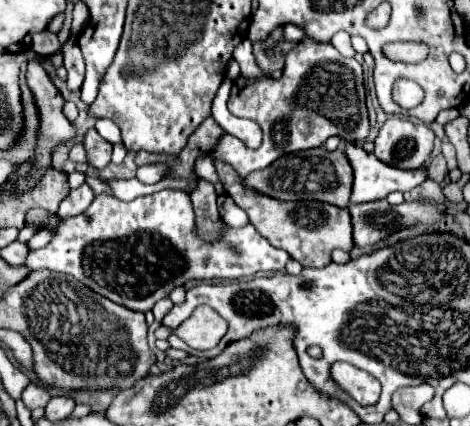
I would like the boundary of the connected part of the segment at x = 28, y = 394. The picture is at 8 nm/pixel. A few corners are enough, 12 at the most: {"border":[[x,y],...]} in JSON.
{"border":[[30,384],[22,392],[28,410],[44,408],[50,392],[44,386]]}

